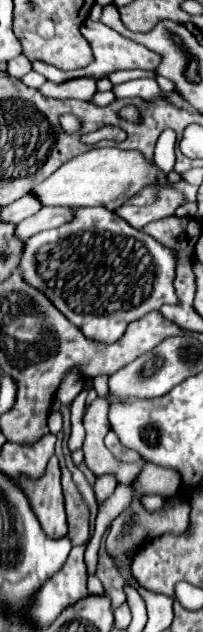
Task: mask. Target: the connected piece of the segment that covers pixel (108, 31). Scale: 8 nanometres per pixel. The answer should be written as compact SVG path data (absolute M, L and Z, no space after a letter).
M86 20L84 26L82 26L82 32L84 36L88 38L88 42L92 44L92 50L94 50L94 62L88 64L88 68L80 68L80 70L68 70L68 72L62 72L46 62L32 62L32 68L36 72L40 72L46 80L54 82L54 84L64 84L68 80L74 80L74 78L86 78L86 76L92 76L92 78L104 78L112 72L118 72L118 70L132 70L132 68L158 68L160 66L160 54L144 48L142 44L136 44L136 42L128 42L128 38L120 36L118 32L114 32L112 28L108 28L106 24L102 22L94 22L94 20Z

